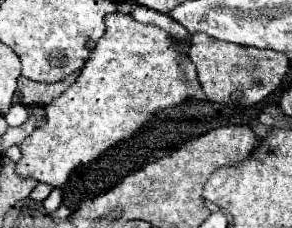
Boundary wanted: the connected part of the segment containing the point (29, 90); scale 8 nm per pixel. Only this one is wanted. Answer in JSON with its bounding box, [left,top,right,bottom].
[19,70,81,106]

